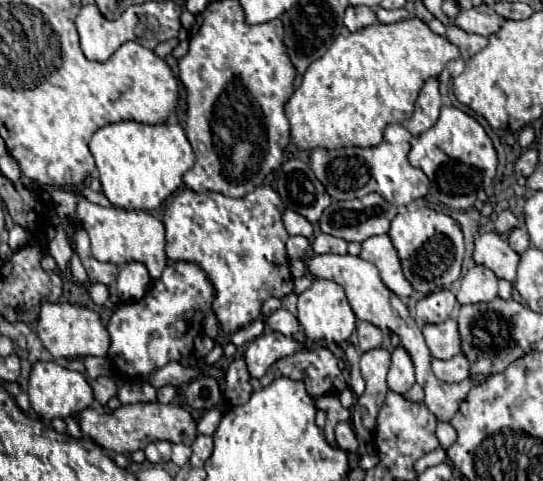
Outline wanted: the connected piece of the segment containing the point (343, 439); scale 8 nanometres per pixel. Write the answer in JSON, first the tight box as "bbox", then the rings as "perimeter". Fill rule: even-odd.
{"bbox":[336,421,358,451],"perimeter":[[[342,421],[336,425],[336,441],[344,451],[356,451],[358,449],[358,441],[352,425],[348,421]]]}

